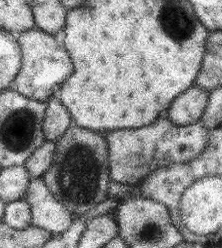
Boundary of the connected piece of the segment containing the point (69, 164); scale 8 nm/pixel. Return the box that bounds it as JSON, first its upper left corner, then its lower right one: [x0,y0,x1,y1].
[43,123,113,217]

